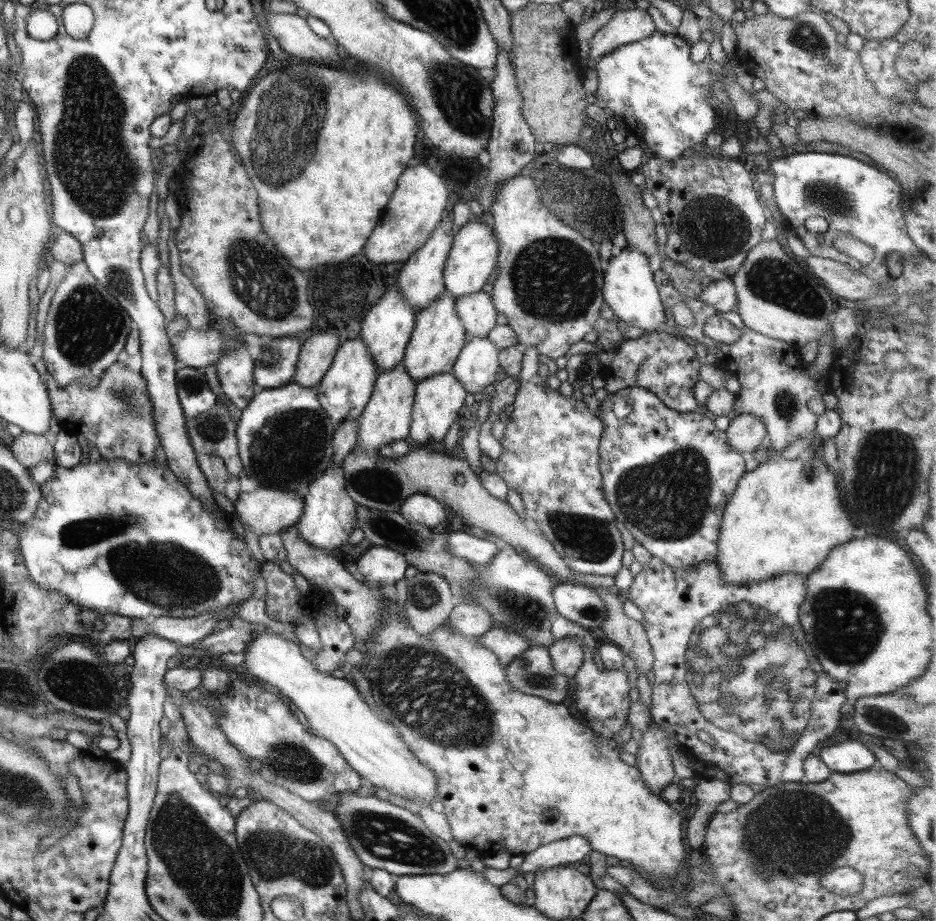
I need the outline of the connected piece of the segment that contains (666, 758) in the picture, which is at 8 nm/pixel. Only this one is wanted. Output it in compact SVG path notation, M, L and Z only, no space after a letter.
M648 724L647 730L642 733L638 742L638 749L634 754L636 757L636 768L641 774L643 784L654 794L659 794L661 789L670 784L673 776L675 776L673 766L671 766L671 754L668 750L668 746L671 744L677 745L677 742L673 738L668 738L667 734L657 724L654 724L653 727L651 724Z

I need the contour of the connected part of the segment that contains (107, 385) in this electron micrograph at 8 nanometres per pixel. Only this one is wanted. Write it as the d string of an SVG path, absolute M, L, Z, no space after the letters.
M120 360L113 362L99 377L97 385L71 383L59 389L51 375L45 376L53 414L61 422L62 430L73 436L83 436L93 444L105 460L119 458L125 462L141 464L154 462L155 446L159 437L153 424L151 401L141 381L140 372L131 372Z

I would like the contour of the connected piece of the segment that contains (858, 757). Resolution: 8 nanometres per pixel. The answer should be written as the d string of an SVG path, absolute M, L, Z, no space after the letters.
M849 740L823 746L818 757L830 771L839 774L855 773L877 766L875 756L863 745L863 741Z

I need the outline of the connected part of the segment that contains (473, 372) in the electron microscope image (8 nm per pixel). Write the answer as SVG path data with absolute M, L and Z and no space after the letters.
M467 338L463 348L457 354L456 362L450 374L457 378L457 382L469 394L482 392L495 380L495 373L499 370L498 350L495 344L483 338Z

